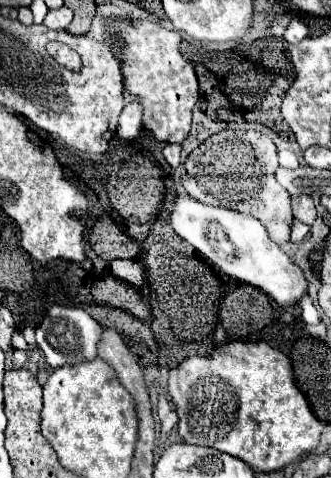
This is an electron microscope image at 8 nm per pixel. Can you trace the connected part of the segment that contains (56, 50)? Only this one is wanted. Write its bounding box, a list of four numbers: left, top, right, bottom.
[46,41,81,71]

